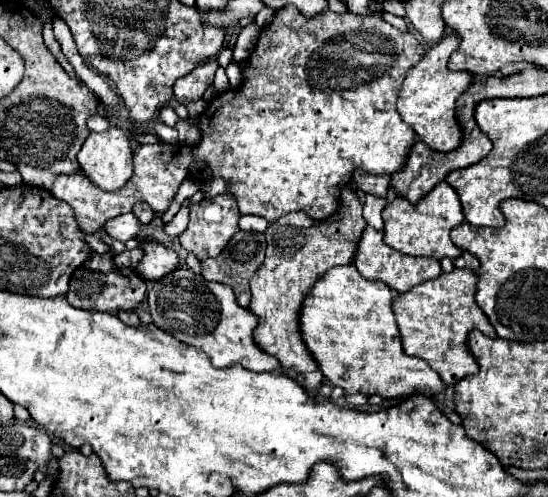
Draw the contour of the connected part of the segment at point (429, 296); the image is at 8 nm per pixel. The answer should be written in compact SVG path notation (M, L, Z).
M455 268L451 274L441 274L435 280L427 280L393 300L403 350L409 356L427 360L447 384L455 384L463 376L477 372L477 360L467 346L467 336L471 330L481 330L489 338L497 338L491 322L485 318L485 314L481 314L481 308L475 302L475 290L477 274L473 270Z

